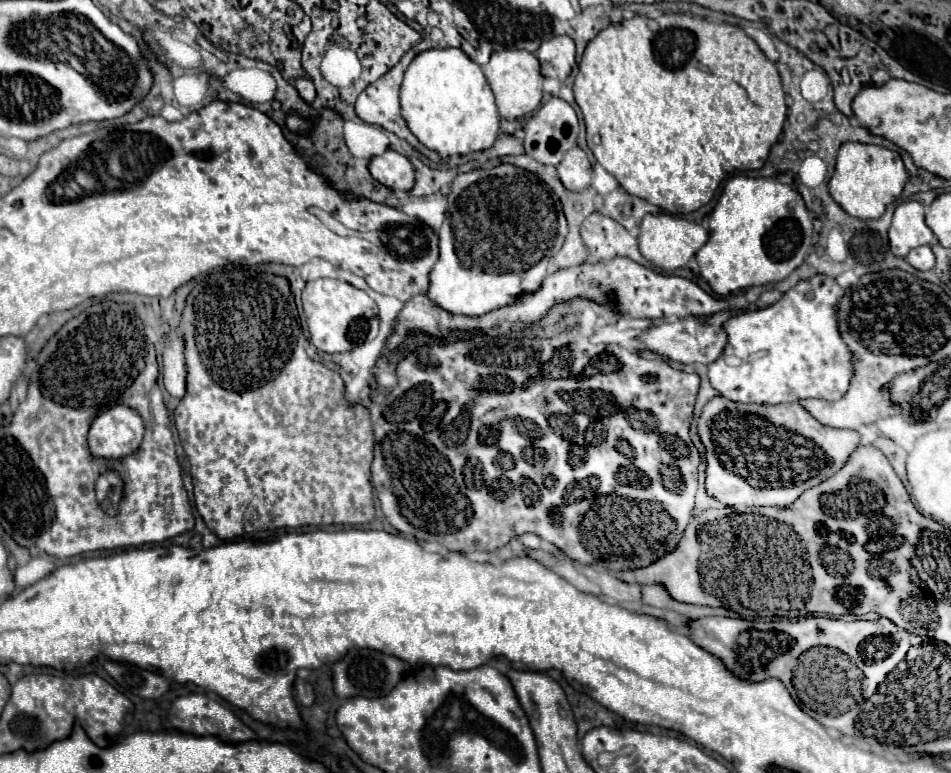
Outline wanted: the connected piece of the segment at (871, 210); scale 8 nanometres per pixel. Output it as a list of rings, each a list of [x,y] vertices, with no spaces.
[[[844,142],[838,150],[836,170],[830,178],[830,196],[852,216],[856,218],[880,218],[890,202],[894,202],[908,180],[904,162],[898,152],[884,146]]]

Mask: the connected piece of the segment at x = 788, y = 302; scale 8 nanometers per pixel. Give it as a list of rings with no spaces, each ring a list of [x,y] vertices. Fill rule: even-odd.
[[[816,274],[808,280],[798,282],[790,288],[776,304],[742,312],[724,324],[728,332],[728,344],[722,356],[708,366],[708,378],[712,386],[726,398],[734,402],[754,402],[754,404],[788,404],[802,398],[822,398],[840,400],[848,392],[848,384],[854,372],[854,354],[844,344],[838,330],[838,302],[844,296],[844,288],[830,276]]]

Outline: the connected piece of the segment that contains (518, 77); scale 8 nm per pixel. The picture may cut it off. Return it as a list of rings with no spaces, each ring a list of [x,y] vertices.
[[[518,48],[492,52],[490,62],[484,68],[484,74],[486,74],[486,80],[488,80],[494,96],[496,96],[496,106],[498,106],[498,112],[502,118],[516,120],[524,114],[534,112],[540,106],[544,76],[540,74],[538,58],[532,52],[518,50]]]

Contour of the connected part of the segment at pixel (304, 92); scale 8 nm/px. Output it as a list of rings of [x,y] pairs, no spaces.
[[[296,78],[294,80],[294,88],[298,90],[298,94],[310,104],[312,100],[314,100],[314,96],[316,96],[316,90],[314,90],[314,84],[312,84],[312,80],[310,78]]]

